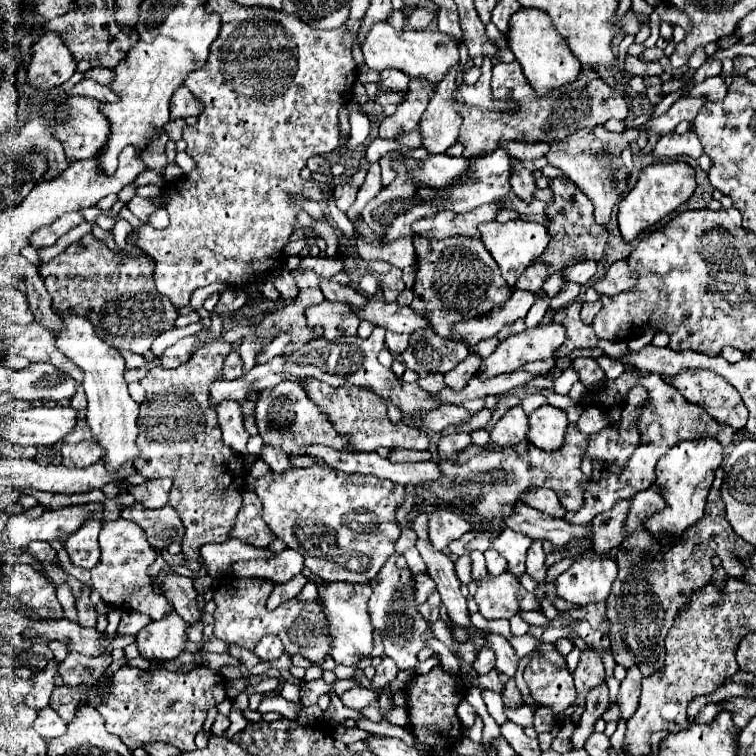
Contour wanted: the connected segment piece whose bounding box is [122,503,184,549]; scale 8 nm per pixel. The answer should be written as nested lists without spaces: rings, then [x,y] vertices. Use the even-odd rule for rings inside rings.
[[[134,503],[130,509],[122,511],[124,519],[132,519],[136,525],[140,525],[146,535],[148,535],[148,543],[154,549],[164,549],[170,543],[180,543],[182,535],[184,535],[184,525],[176,513],[176,509],[172,509],[170,505],[166,505],[164,509],[144,509],[140,503]]]

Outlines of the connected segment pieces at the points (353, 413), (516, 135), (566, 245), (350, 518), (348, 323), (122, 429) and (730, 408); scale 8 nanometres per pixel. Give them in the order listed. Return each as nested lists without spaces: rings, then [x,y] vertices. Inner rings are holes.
[[[304,379],[302,387],[308,389],[308,397],[328,413],[330,421],[340,429],[340,433],[350,433],[352,449],[356,451],[376,451],[378,447],[390,447],[390,449],[428,449],[430,439],[424,431],[408,425],[394,425],[386,415],[386,405],[376,397],[376,393],[366,389],[356,389],[356,385],[344,387],[344,389],[332,389],[330,385],[324,385],[316,379]]]
[[[496,63],[492,69],[490,81],[492,97],[496,101],[512,101],[518,107],[514,111],[490,111],[484,107],[456,105],[462,113],[464,121],[460,127],[458,141],[464,145],[464,155],[468,159],[480,153],[492,153],[500,147],[502,141],[524,141],[524,143],[552,143],[572,135],[578,129],[594,129],[596,125],[606,123],[608,119],[626,119],[628,117],[628,101],[624,95],[616,93],[608,87],[594,67],[584,65],[580,77],[564,87],[554,89],[550,95],[540,97],[532,85],[522,75],[520,63]]]
[[[552,179],[550,189],[554,191],[554,203],[548,207],[548,233],[552,235],[552,241],[540,261],[546,261],[550,265],[550,271],[560,271],[564,267],[574,265],[574,259],[578,255],[598,261],[604,253],[608,231],[604,225],[596,225],[592,201],[582,191],[578,191],[576,185],[572,185],[568,179]]]
[[[312,465],[312,467],[306,467],[306,469],[292,469],[292,471],[286,471],[286,473],[268,473],[268,475],[264,475],[264,477],[260,477],[260,479],[252,479],[252,477],[248,477],[248,489],[252,489],[252,491],[256,491],[256,495],[262,499],[262,519],[264,519],[264,523],[272,529],[272,533],[278,537],[278,539],[282,539],[288,547],[292,547],[292,549],[296,549],[298,553],[302,553],[304,555],[304,565],[308,565],[308,569],[312,571],[312,573],[316,573],[318,577],[322,577],[324,581],[330,581],[330,583],[334,583],[334,581],[348,581],[348,583],[370,583],[374,577],[376,577],[376,573],[380,571],[380,567],[388,561],[388,557],[392,557],[394,555],[394,551],[396,551],[396,541],[400,539],[400,525],[398,525],[398,521],[396,521],[396,509],[404,503],[404,499],[406,499],[406,489],[402,487],[402,485],[398,485],[398,483],[392,483],[392,481],[388,481],[388,479],[378,479],[376,475],[360,475],[360,473],[354,473],[354,475],[348,475],[348,473],[342,473],[342,471],[336,471],[336,469],[332,469],[332,467],[328,467],[328,465]]]
[[[322,301],[305,311],[308,327],[322,327],[322,338],[332,340],[340,335],[356,335],[358,315],[344,303]]]
[[[58,313],[64,321],[66,321],[66,329],[58,335],[58,341],[56,341],[56,347],[72,361],[76,363],[82,371],[84,371],[84,391],[86,391],[86,397],[88,397],[88,409],[86,409],[86,421],[90,425],[90,431],[92,431],[92,439],[104,449],[104,455],[102,455],[102,463],[106,465],[106,471],[108,473],[116,473],[122,469],[124,463],[134,463],[140,455],[140,449],[136,445],[136,439],[138,439],[138,427],[136,427],[136,419],[138,419],[138,403],[130,397],[128,393],[128,387],[126,387],[126,381],[122,377],[122,371],[124,371],[124,359],[122,355],[110,347],[106,341],[102,341],[96,333],[94,333],[94,327],[84,319],[84,317],[78,317],[74,313]]]
[[[686,371],[672,377],[670,385],[688,401],[704,407],[720,423],[738,429],[748,421],[748,407],[738,395],[738,389],[712,371]]]

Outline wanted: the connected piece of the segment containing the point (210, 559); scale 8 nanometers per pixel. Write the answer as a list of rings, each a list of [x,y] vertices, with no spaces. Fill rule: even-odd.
[[[228,539],[220,545],[212,543],[212,545],[204,545],[200,549],[200,555],[204,557],[206,565],[208,565],[208,573],[214,579],[220,579],[224,575],[224,571],[236,563],[236,561],[248,561],[248,559],[270,559],[276,553],[268,547],[260,549],[260,547],[252,547],[248,543],[242,543],[238,539]]]

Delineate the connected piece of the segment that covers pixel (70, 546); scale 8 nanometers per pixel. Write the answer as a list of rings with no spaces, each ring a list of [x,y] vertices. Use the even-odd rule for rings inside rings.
[[[90,517],[84,521],[84,525],[68,535],[64,541],[64,549],[68,551],[74,565],[80,565],[84,569],[92,569],[100,561],[100,549],[98,549],[98,533],[102,529],[102,521],[96,517]]]

